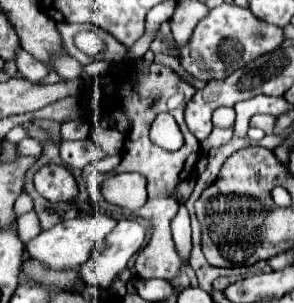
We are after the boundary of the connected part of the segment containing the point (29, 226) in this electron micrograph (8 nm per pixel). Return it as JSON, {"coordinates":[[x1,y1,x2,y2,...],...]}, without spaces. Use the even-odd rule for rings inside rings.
{"coordinates":[[35,211,23,215,23,217,17,221,17,227,19,227,19,237,21,237,21,241,23,241,23,249,25,249,25,245,29,245,29,241,31,241,33,237,37,237,37,233,41,231]]}

